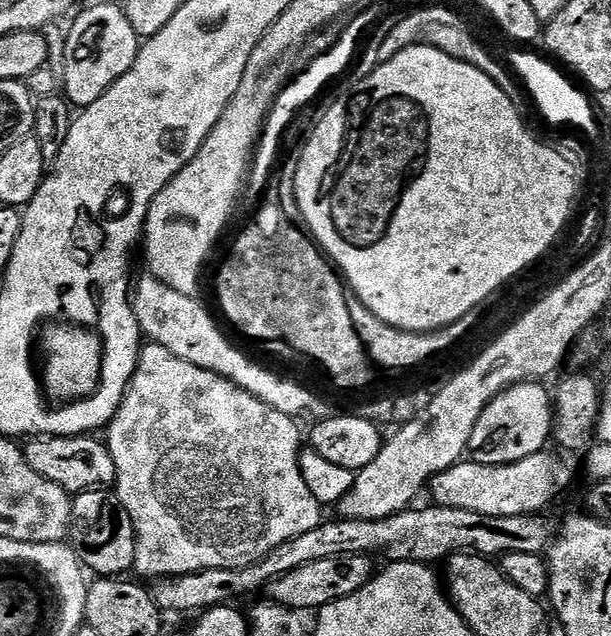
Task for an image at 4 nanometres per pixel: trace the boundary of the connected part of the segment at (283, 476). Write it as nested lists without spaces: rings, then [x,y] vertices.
[[[146,342],[141,348],[139,365],[135,369],[132,381],[129,382],[121,407],[107,428],[107,446],[111,457],[115,457],[117,473],[115,494],[118,503],[123,505],[123,509],[127,509],[137,538],[133,571],[146,575],[149,581],[156,581],[168,579],[171,575],[186,575],[203,569],[239,569],[267,557],[267,553],[271,553],[271,549],[279,549],[283,541],[291,541],[291,537],[311,533],[311,529],[321,524],[323,504],[311,497],[311,489],[307,489],[307,481],[303,481],[303,431],[301,435],[297,423],[298,420],[294,416],[279,413],[271,405],[259,401],[259,397],[253,397],[251,393],[239,389],[239,385],[227,381],[221,375],[211,373],[207,369],[199,369],[199,365],[183,361],[183,357],[175,357],[175,353],[171,353],[171,349],[163,349],[163,345]]]

